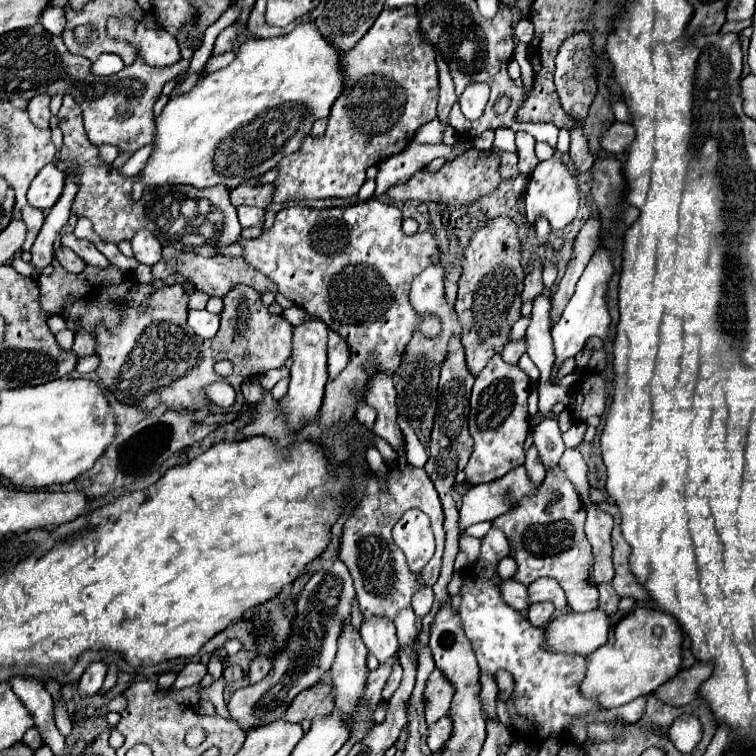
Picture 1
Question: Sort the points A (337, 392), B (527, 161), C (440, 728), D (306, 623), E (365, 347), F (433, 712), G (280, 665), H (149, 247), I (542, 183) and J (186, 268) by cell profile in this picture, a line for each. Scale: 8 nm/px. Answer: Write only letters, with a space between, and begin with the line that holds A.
A E
B
C
D G
F
H
I
J

